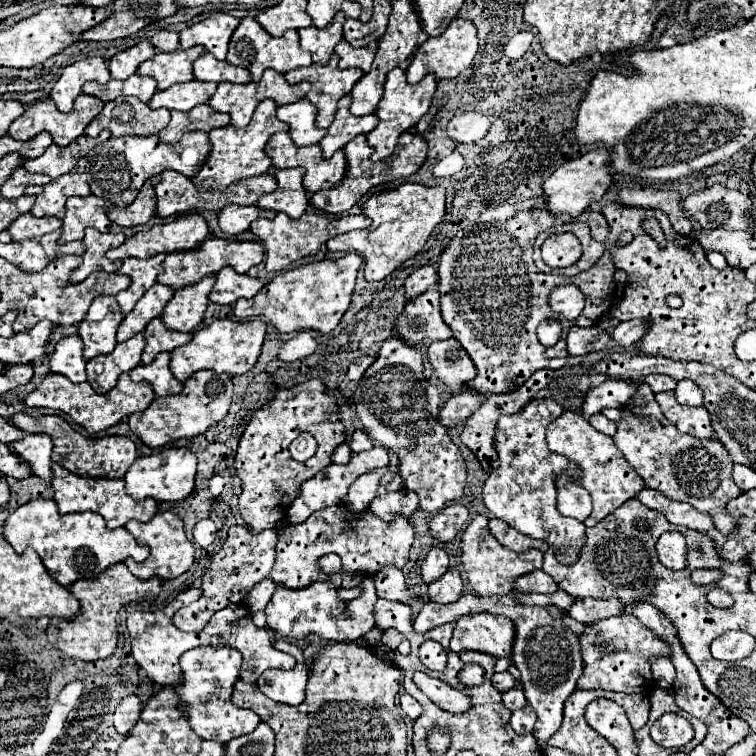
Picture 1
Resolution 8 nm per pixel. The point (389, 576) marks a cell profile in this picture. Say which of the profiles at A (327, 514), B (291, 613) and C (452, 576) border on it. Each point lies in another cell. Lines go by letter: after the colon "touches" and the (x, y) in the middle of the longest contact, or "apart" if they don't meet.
A: touches (387, 566)
B: touches (374, 587)
C: apart

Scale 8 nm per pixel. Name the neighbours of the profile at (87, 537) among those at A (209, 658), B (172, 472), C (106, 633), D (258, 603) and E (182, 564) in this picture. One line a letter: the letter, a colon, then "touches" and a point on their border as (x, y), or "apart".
A: apart
B: apart
C: touches (95, 576)
D: apart
E: touches (137, 543)

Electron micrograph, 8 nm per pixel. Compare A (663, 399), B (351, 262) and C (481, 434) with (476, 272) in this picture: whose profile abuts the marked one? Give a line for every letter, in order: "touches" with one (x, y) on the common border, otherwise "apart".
A: apart
B: apart
C: touches (523, 382)

